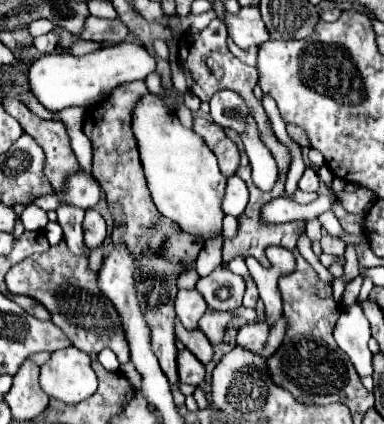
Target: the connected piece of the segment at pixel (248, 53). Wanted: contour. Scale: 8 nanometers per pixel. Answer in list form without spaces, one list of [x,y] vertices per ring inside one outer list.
[[[228,40],[228,48],[230,48],[232,54],[234,54],[236,58],[240,58],[244,64],[256,64],[256,52],[258,52],[258,48],[242,50],[242,48],[238,48],[238,46],[234,44],[234,40]]]

